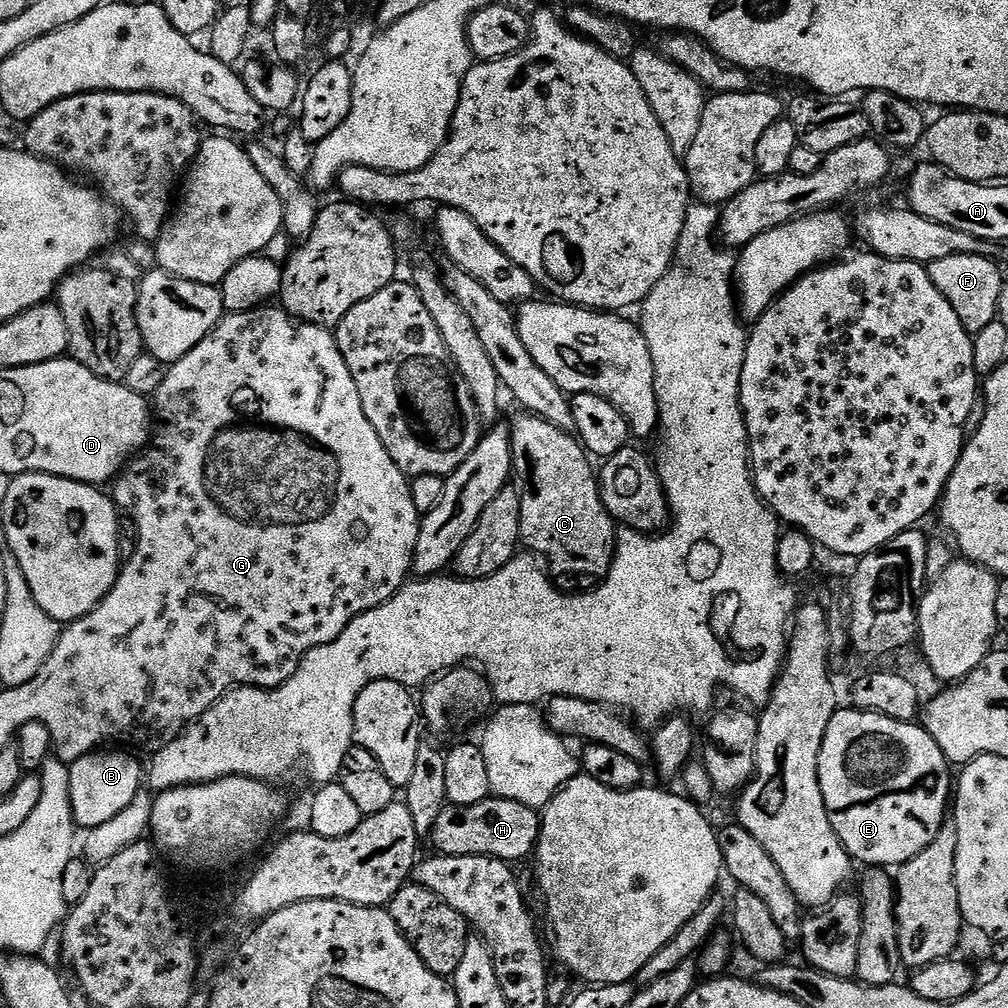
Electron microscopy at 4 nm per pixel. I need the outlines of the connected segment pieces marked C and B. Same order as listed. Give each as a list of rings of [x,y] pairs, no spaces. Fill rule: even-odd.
[[[520,414],[516,425],[511,425],[510,431],[512,470],[520,493],[520,538],[523,547],[529,553],[547,561],[550,568],[552,563],[553,573],[597,578],[607,576],[612,558],[616,555],[618,525],[602,502],[598,472],[595,467],[592,469],[593,461],[589,453],[585,452],[584,445],[572,432],[564,432],[558,426],[538,420],[531,414]]]
[[[97,750],[78,758],[78,762],[69,767],[70,802],[77,829],[102,826],[102,822],[110,822],[110,818],[122,814],[122,810],[134,802],[134,794],[142,791],[142,764],[140,768],[135,758],[128,750]]]

